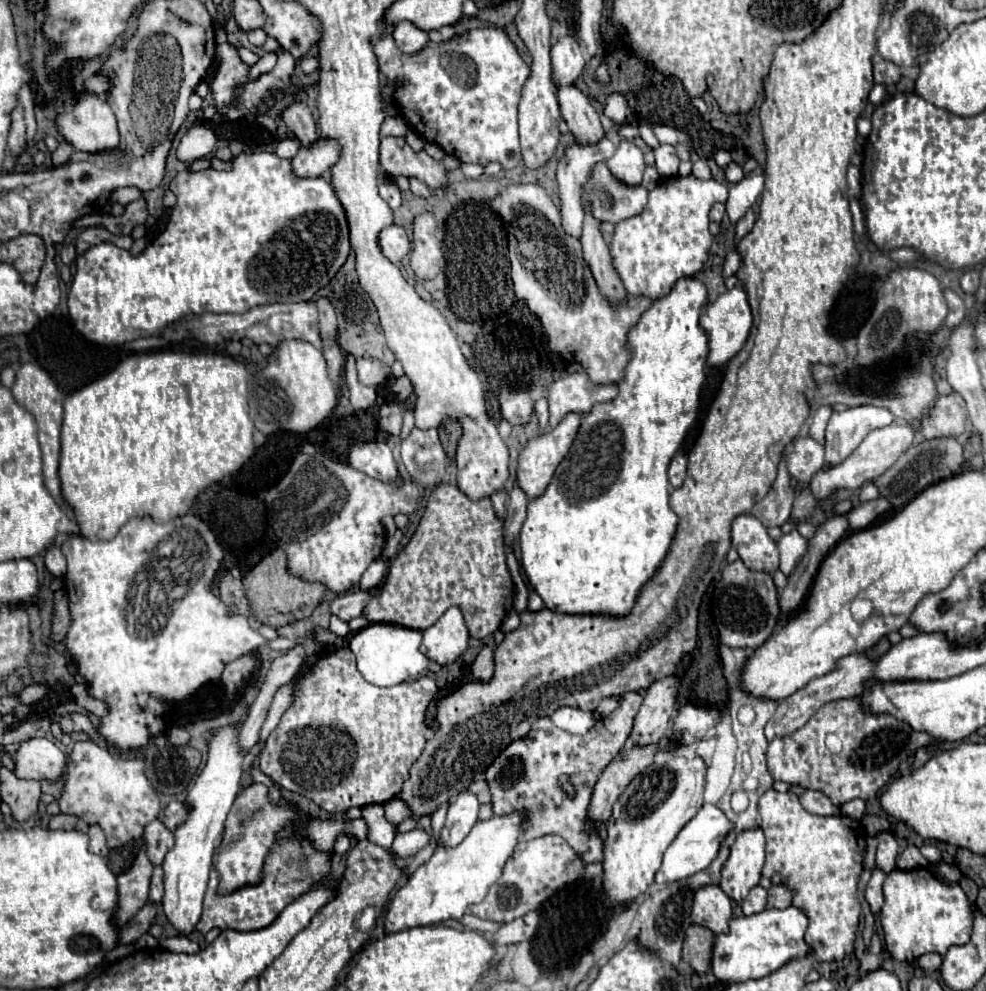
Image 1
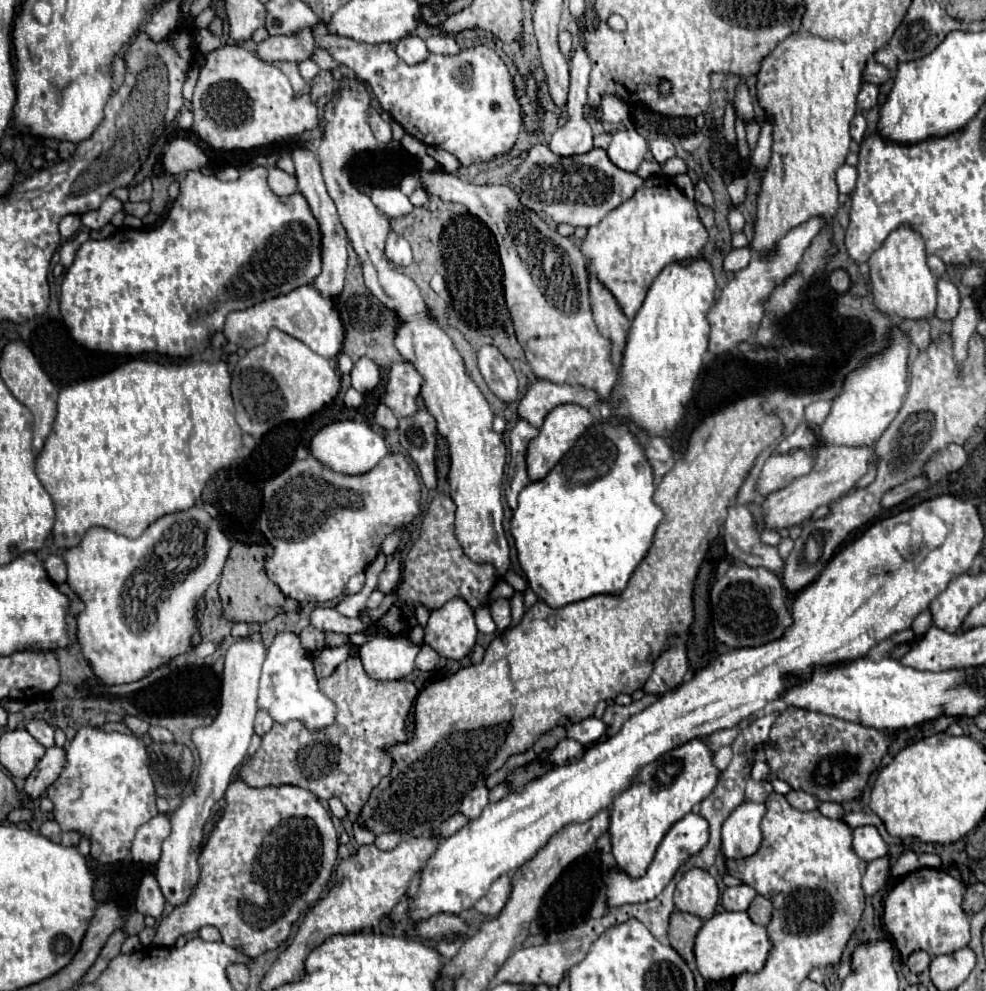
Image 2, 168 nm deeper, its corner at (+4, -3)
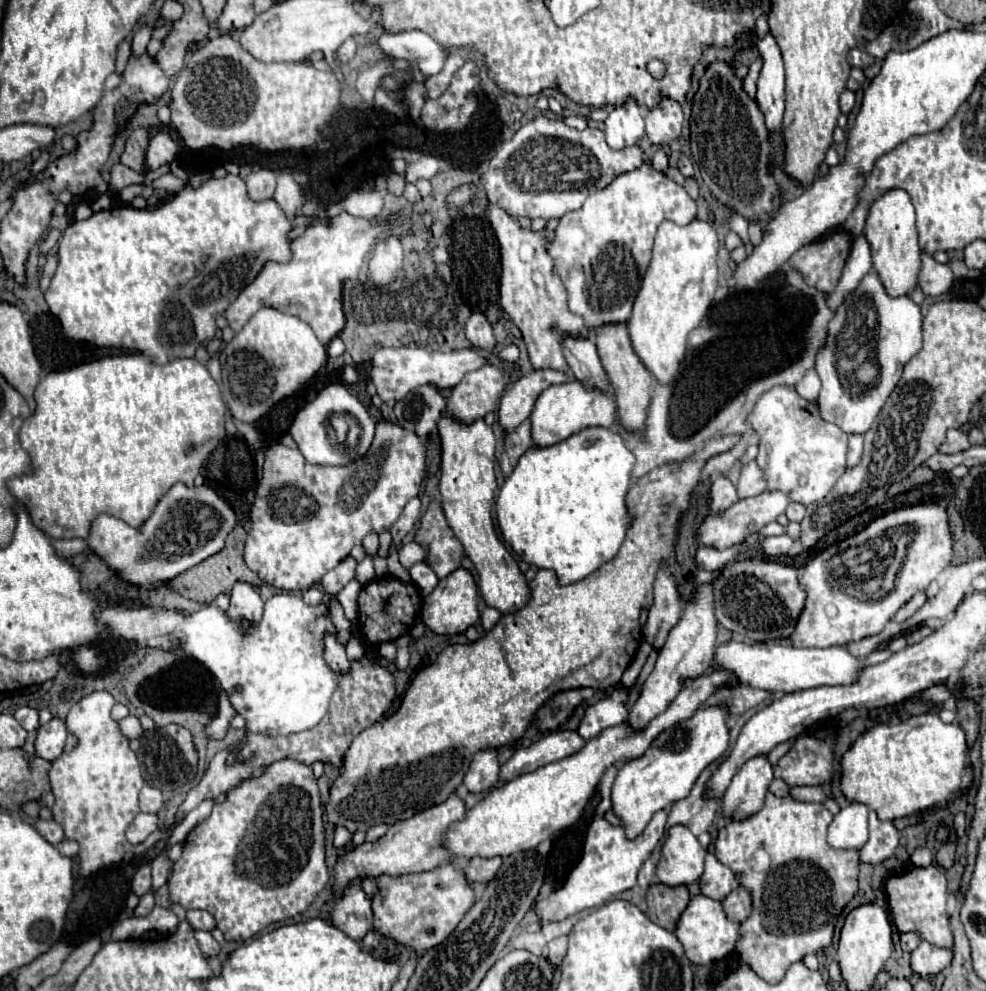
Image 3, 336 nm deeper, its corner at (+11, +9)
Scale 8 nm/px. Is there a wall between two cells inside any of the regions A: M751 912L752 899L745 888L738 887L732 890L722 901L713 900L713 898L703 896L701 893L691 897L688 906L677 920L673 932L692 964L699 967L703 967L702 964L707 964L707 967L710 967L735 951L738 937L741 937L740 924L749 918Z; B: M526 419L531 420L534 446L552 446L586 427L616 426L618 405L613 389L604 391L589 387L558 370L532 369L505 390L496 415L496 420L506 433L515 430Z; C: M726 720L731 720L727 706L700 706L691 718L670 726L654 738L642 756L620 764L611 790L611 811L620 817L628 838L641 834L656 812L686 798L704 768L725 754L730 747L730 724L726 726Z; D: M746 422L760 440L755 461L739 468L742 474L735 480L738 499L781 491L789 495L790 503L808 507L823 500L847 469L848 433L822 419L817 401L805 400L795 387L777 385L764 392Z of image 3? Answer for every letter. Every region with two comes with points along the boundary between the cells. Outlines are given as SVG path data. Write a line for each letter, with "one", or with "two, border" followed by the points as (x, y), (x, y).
A: two, border (721, 901), (721, 908), (725, 915), (739, 924)
B: two, border (570, 378), (550, 385), (535, 400), (529, 418)
C: one
D: two, border (754, 461), (764, 475), (766, 482), (765, 491)

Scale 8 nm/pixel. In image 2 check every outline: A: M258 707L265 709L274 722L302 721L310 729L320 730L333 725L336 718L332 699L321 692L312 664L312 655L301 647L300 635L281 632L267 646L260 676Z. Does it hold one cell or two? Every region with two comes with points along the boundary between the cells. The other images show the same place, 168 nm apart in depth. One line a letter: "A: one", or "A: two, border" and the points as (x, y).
A: one

